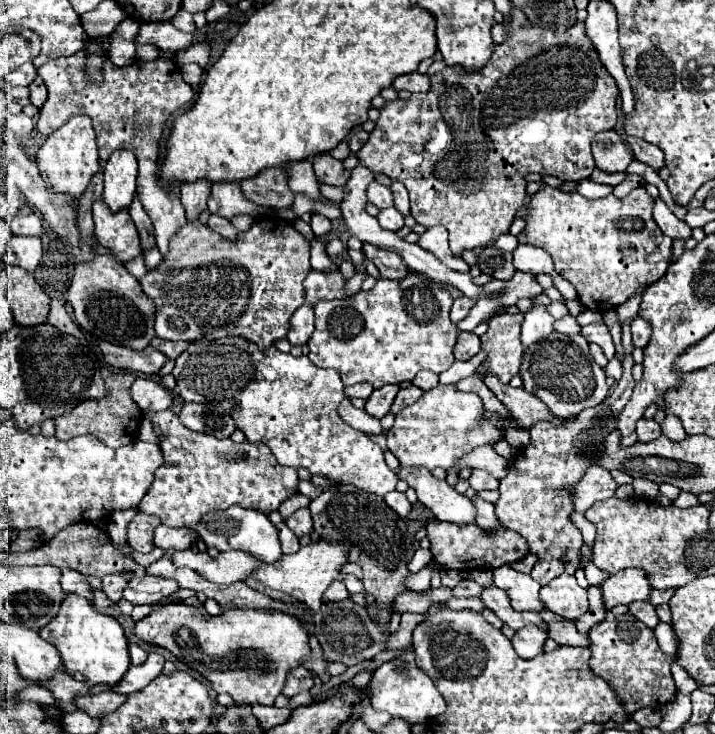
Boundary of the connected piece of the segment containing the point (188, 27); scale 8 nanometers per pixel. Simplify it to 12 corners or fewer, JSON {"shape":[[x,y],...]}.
{"shape":[[179,9],[171,19],[183,33],[195,31],[193,15]]}

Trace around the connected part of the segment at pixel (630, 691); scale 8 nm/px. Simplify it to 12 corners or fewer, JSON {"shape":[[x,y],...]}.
{"shape":[[631,613],[589,633],[595,675],[627,703],[659,709],[673,655]]}

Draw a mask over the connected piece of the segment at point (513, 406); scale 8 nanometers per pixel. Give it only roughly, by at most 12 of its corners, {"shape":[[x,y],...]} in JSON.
{"shape":[[483,377],[495,397],[527,429],[563,425],[539,397]]}

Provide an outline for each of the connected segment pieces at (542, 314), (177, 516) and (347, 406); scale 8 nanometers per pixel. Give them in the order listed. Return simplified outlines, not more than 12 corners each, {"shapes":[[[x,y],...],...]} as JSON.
{"shapes":[[[545,305],[525,313],[521,341],[525,347],[553,331]],[[171,409],[139,511],[195,527],[231,505],[269,515],[297,471],[263,443],[191,431]],[[349,399],[337,407],[347,425],[363,433],[383,433],[379,419],[353,407]]]}

